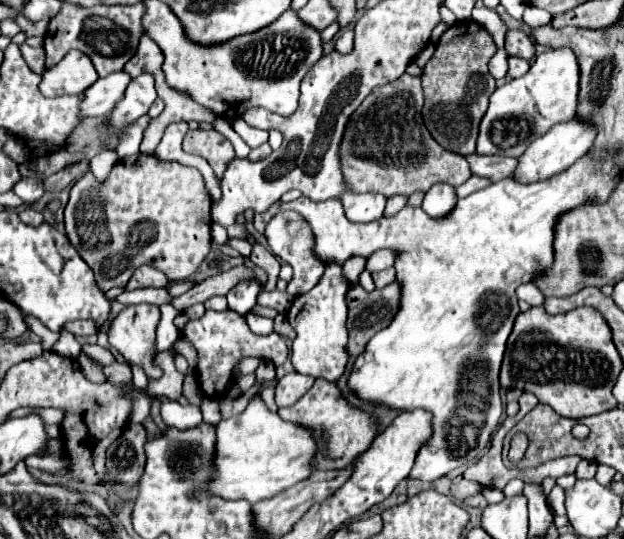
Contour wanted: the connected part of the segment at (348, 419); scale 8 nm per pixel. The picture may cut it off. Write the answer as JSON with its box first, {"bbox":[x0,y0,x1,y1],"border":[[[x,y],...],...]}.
{"bbox":[278,378,376,470],"border":[[[316,378],[312,390],[306,392],[294,406],[280,408],[278,416],[286,422],[294,422],[312,430],[318,444],[318,450],[310,462],[312,470],[344,470],[354,462],[358,454],[362,454],[370,446],[376,436],[376,426],[370,416],[348,406],[348,402],[340,396],[336,384],[326,382],[324,378]]]}

